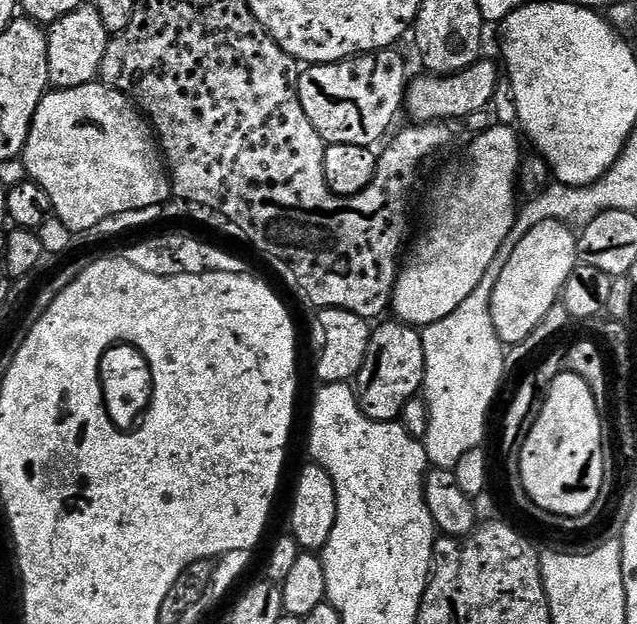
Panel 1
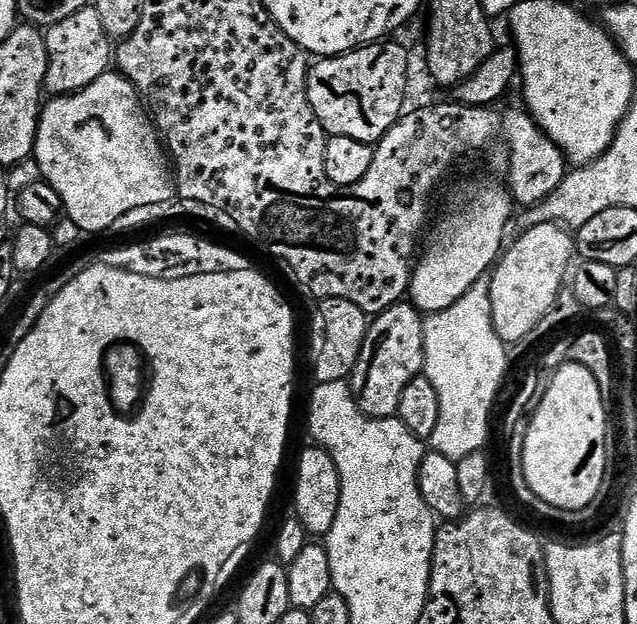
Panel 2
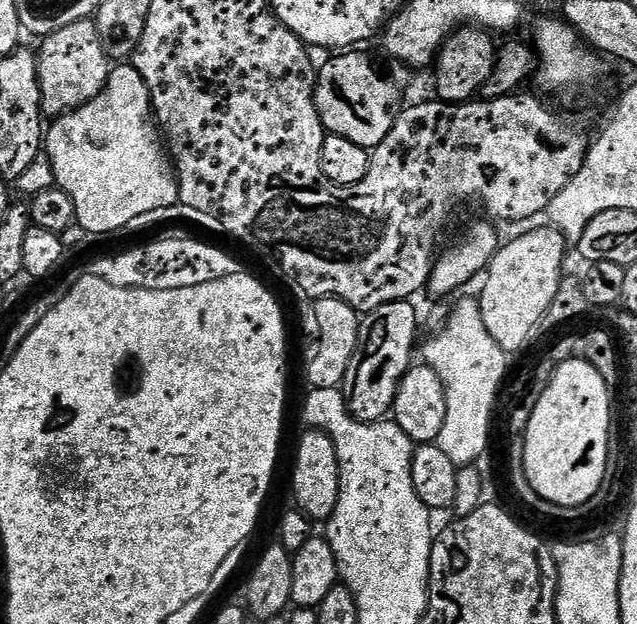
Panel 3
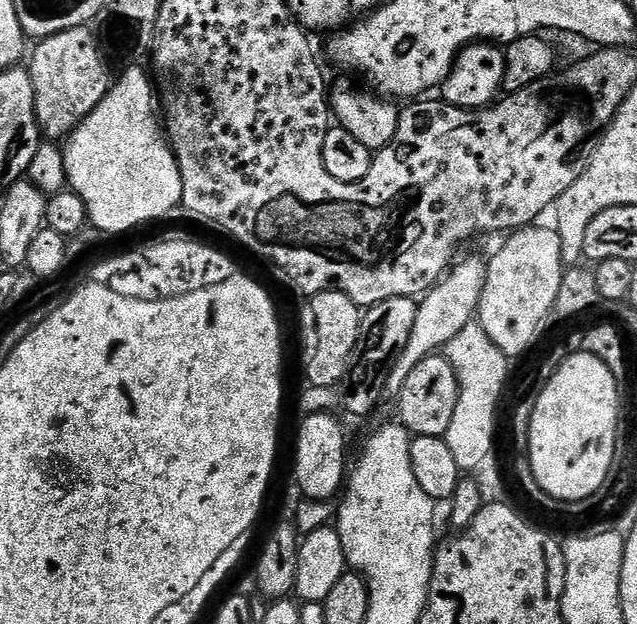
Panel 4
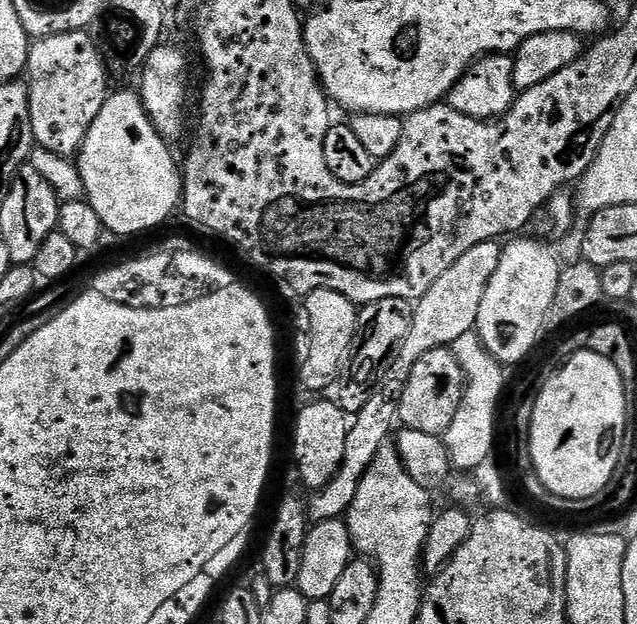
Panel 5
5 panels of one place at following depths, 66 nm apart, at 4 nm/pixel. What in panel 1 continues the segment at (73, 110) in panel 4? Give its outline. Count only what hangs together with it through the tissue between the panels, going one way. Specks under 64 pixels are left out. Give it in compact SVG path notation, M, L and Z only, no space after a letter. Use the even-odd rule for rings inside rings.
M86 2L78 10L70 10L62 18L47 25L48 45L48 83L53 89L73 88L93 83L100 75L102 58L106 58L106 46L110 33L102 26L102 17L98 10Z

